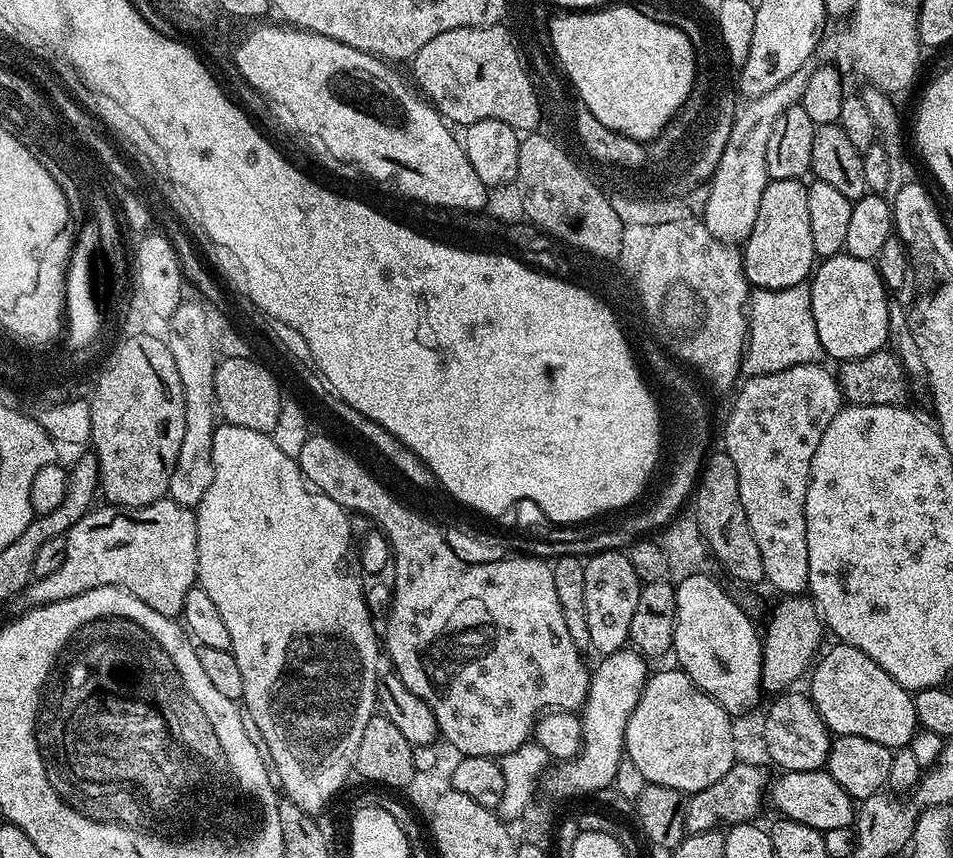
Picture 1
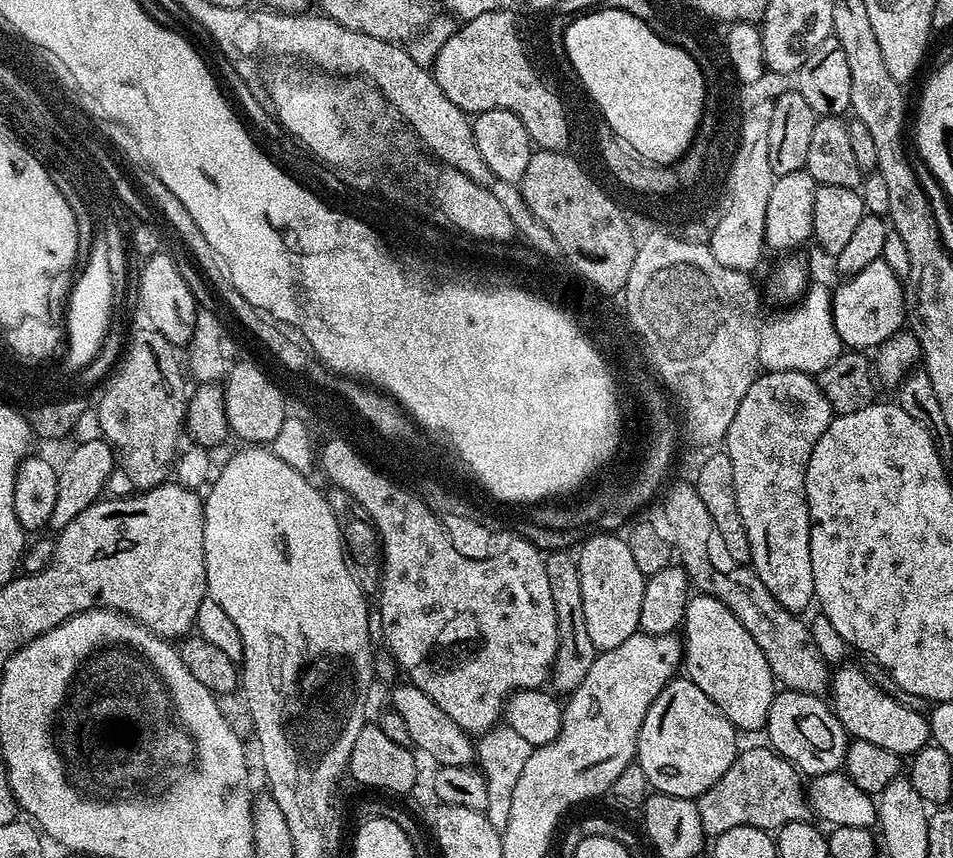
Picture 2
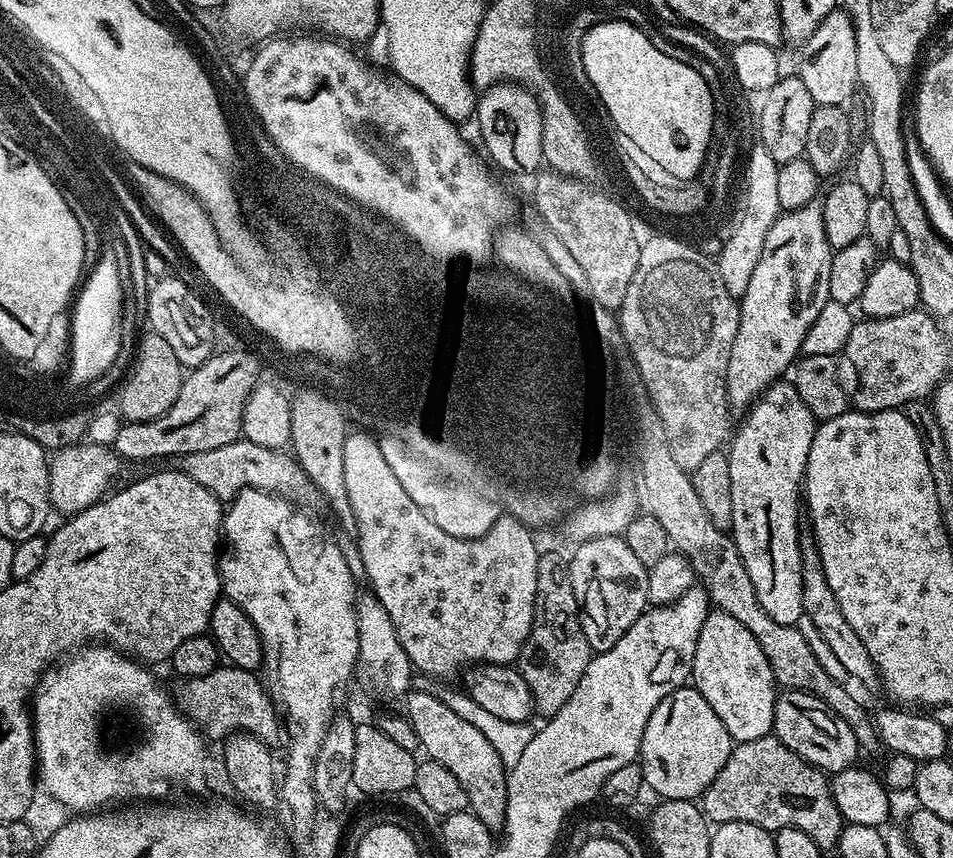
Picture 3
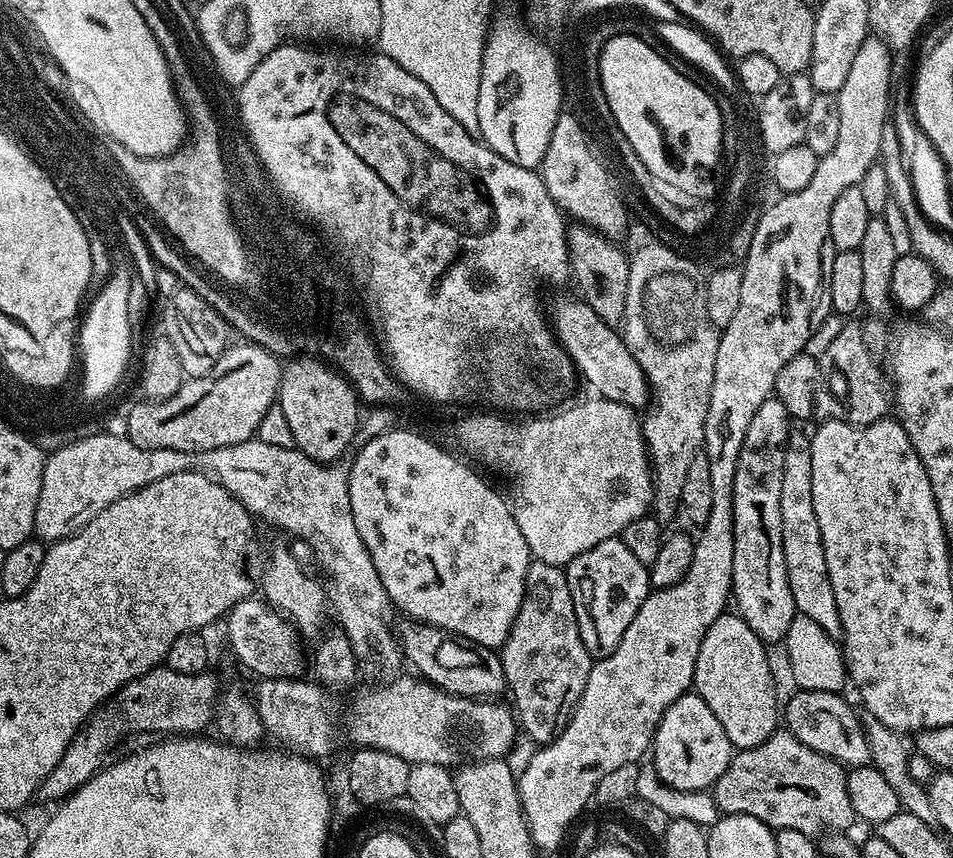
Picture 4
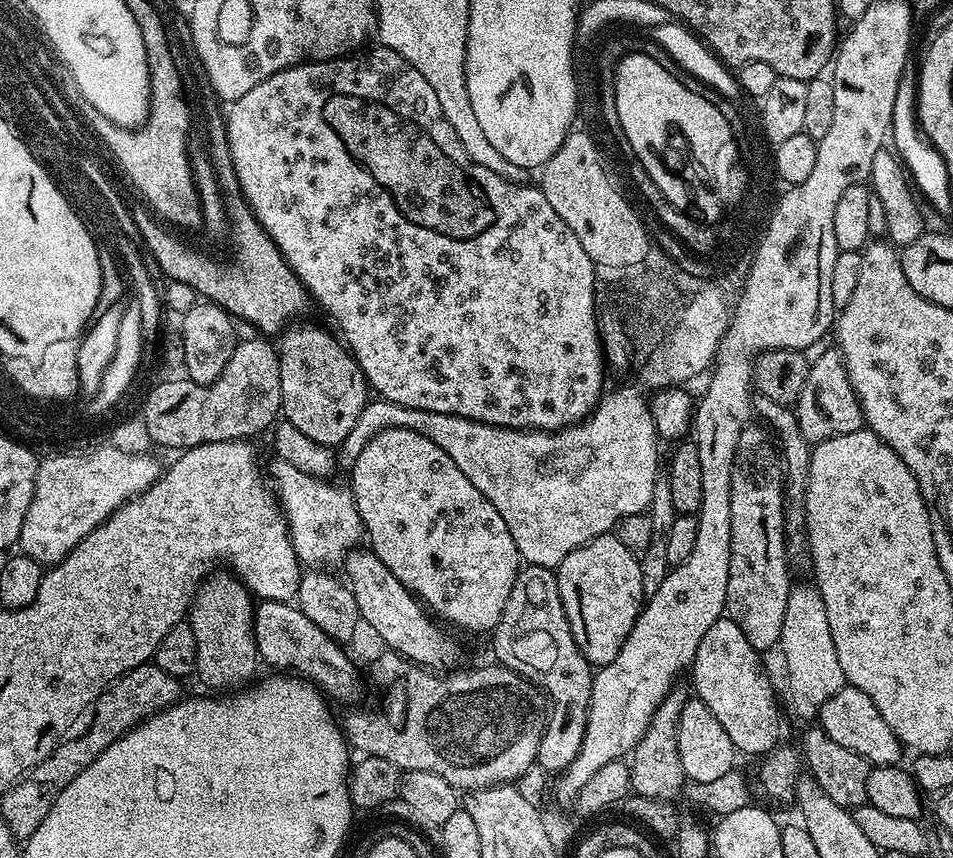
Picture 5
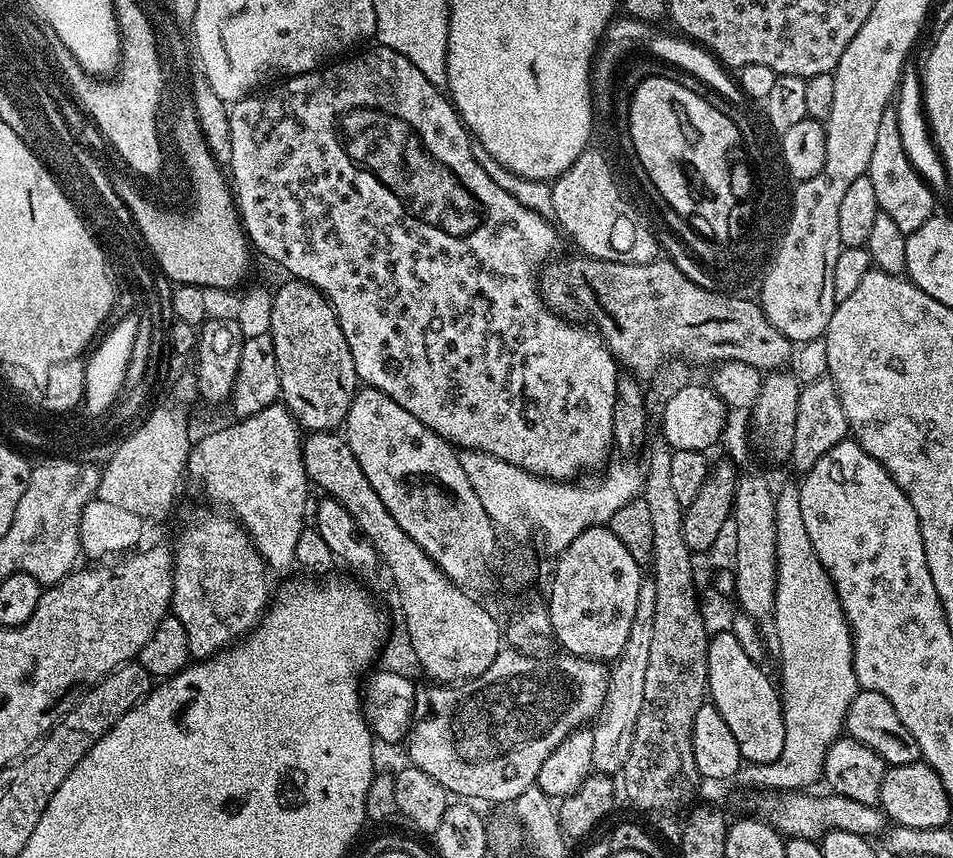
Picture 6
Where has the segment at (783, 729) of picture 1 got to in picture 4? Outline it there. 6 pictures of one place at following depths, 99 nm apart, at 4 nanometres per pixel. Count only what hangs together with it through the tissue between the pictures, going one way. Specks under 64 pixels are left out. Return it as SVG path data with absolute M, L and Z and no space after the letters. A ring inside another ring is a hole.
M797 691L796 695L787 701L788 709L783 709L782 720L787 731L798 738L810 750L823 756L829 756L845 766L859 766L869 763L868 742L864 733L861 717L843 700L840 692L806 692Z

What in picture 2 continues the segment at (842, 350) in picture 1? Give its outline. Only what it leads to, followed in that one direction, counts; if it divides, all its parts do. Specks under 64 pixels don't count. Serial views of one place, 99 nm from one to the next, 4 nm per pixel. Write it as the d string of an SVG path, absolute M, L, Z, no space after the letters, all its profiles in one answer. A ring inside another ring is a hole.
M883 258L839 282L832 293L833 320L845 349L875 350L905 327L906 288Z

